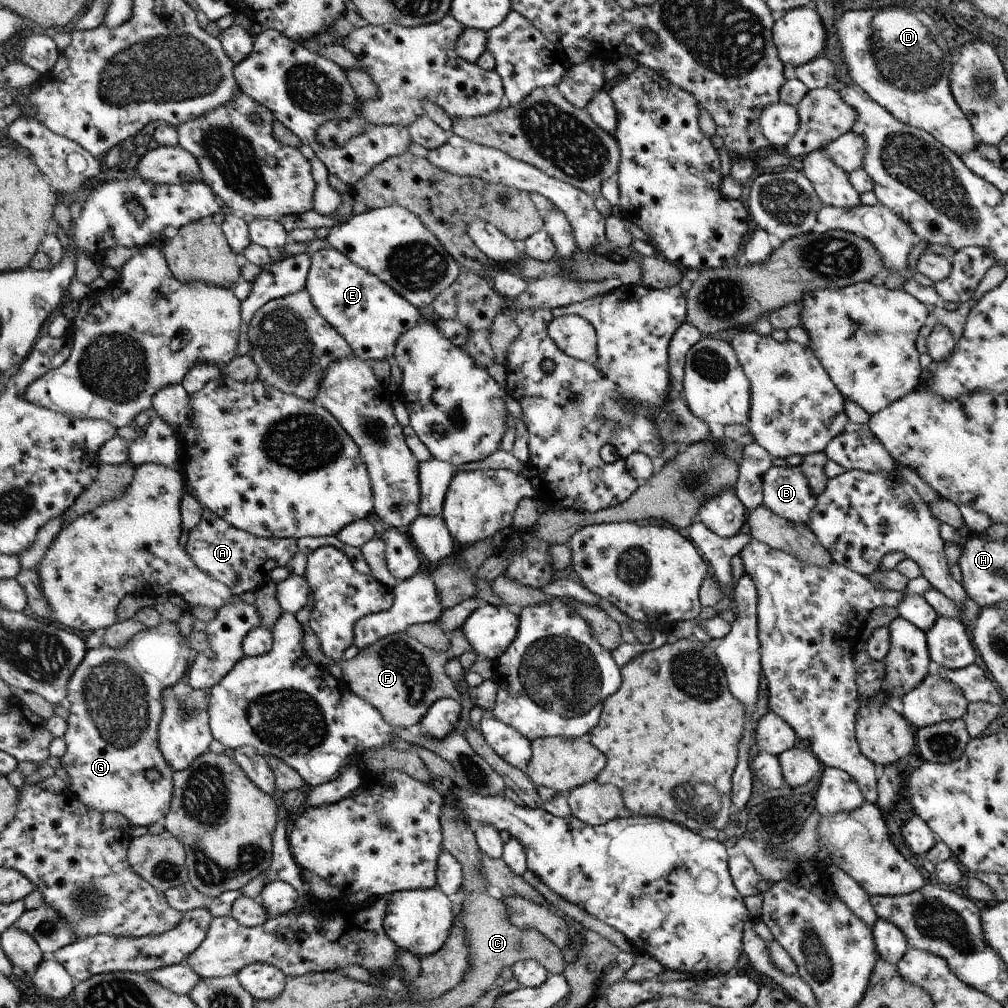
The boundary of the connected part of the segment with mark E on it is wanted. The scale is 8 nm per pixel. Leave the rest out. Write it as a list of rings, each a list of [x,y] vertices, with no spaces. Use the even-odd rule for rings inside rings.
[[[326,248],[311,255],[305,289],[314,296],[318,312],[347,341],[353,354],[363,361],[390,360],[395,356],[398,339],[420,321],[420,312],[401,293],[350,260],[345,253]]]

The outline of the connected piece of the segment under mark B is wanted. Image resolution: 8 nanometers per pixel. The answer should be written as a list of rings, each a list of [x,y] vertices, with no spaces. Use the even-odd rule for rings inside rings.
[[[772,465],[763,476],[763,505],[791,523],[806,525],[812,519],[817,495],[812,492],[801,465]]]

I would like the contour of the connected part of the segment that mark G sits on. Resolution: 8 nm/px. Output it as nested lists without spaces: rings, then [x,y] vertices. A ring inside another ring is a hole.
[[[162,622],[156,628],[145,628],[143,631],[136,633],[134,639],[125,646],[124,649],[113,649],[104,644],[100,648],[89,650],[85,654],[85,659],[81,662],[81,666],[74,671],[72,678],[69,680],[68,701],[69,713],[67,719],[67,729],[63,739],[67,744],[67,751],[62,756],[62,766],[68,773],[69,780],[67,782],[68,790],[72,791],[78,800],[84,802],[90,808],[96,809],[98,812],[108,812],[112,810],[122,814],[128,820],[131,827],[135,826],[150,826],[158,820],[162,820],[169,814],[169,808],[173,802],[173,768],[168,764],[165,757],[162,756],[161,750],[158,747],[157,735],[160,733],[160,722],[164,714],[165,690],[168,687],[173,687],[181,680],[188,666],[188,658],[190,658],[190,648],[188,640],[179,633],[179,627],[176,623]],[[146,770],[158,770],[160,772],[160,780],[154,782],[146,778]]]

